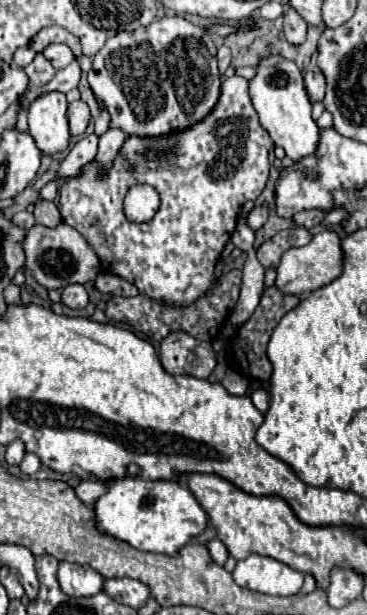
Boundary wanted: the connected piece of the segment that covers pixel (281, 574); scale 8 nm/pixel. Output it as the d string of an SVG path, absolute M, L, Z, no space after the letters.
M258 553L238 561L232 575L240 587L268 595L296 595L304 583L304 573Z

